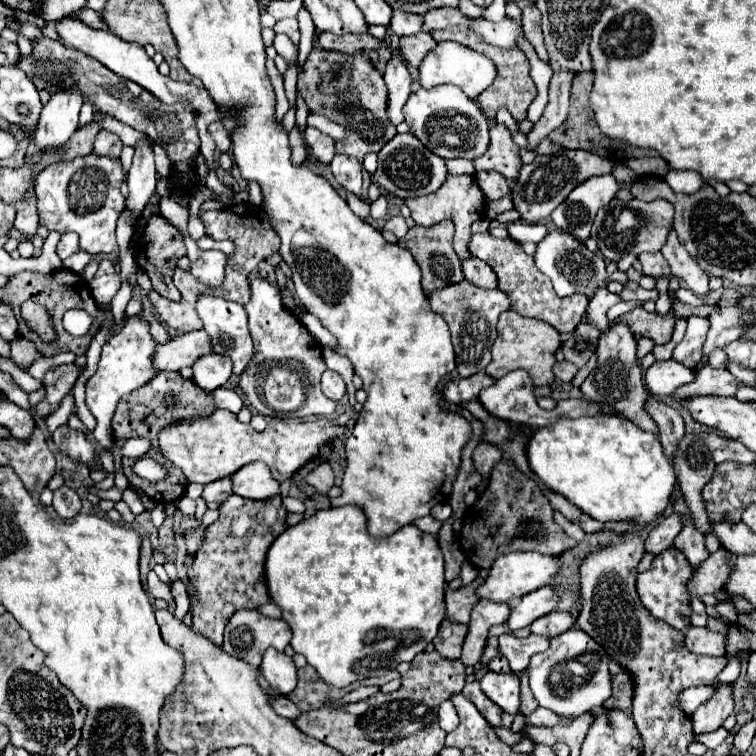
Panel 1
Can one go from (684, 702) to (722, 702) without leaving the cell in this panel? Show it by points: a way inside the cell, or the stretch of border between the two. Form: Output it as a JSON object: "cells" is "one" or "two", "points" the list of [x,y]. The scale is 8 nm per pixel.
{"cells":"two","points":[[691,717],[692,714],[696,712],[696,710],[700,708],[701,705],[705,704],[705,701],[711,700],[715,696],[715,687]]}

